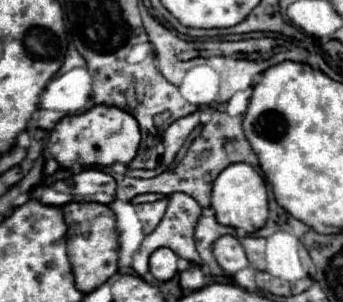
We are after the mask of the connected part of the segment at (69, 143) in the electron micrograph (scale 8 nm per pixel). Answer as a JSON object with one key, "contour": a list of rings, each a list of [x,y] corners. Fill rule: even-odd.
{"contour":[[[94,106],[88,112],[64,116],[48,138],[48,154],[62,166],[70,168],[72,164],[82,166],[110,166],[110,164],[128,164],[138,150],[140,128],[132,114],[114,108],[114,106]]]}

